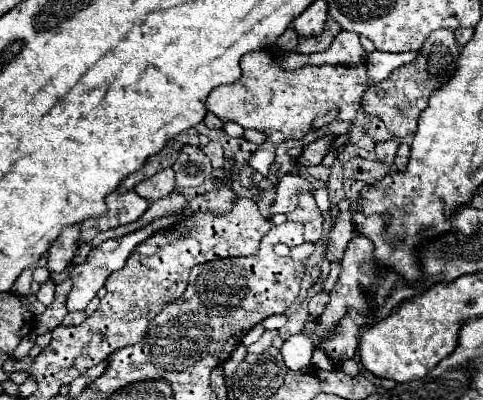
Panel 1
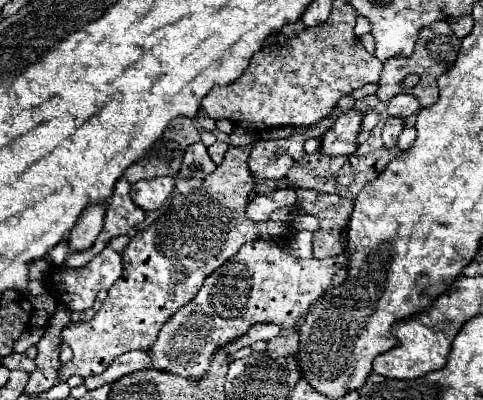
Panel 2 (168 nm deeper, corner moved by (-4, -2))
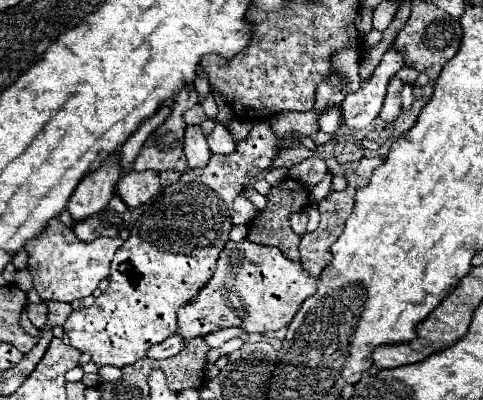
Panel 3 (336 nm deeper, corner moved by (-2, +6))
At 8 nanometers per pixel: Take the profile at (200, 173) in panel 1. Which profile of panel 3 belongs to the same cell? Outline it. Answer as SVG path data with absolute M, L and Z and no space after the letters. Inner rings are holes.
M186 126L184 152L186 152L190 168L204 168L208 164L210 148L206 144L204 134L200 132L200 126Z

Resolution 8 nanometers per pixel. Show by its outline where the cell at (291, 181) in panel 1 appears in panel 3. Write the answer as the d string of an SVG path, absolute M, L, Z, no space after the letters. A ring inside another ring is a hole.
M240 192L238 198L234 200L232 222L234 222L234 224L248 224L256 214L258 214L258 208L256 208L248 198L246 198L244 192Z

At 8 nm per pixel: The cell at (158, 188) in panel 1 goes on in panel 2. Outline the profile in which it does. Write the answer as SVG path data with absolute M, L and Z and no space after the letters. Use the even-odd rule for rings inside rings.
M162 176L162 178L152 178L152 180L138 180L132 184L130 198L136 206L144 210L156 210L160 208L170 192L174 190L174 178L172 176Z

